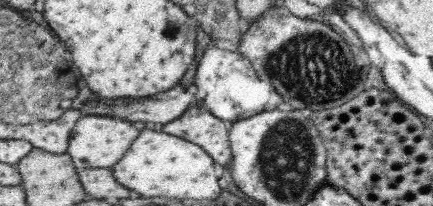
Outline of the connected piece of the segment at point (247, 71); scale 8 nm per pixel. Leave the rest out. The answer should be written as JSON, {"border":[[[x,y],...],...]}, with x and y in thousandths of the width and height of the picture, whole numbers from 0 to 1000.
{"border":[[[478,223],[455,316],[446,417],[450,451],[462,456],[457,505],[483,534],[499,573],[529,597],[630,524],[658,524],[651,471],[626,398],[598,383],[582,306],[552,248],[533,233]]]}

